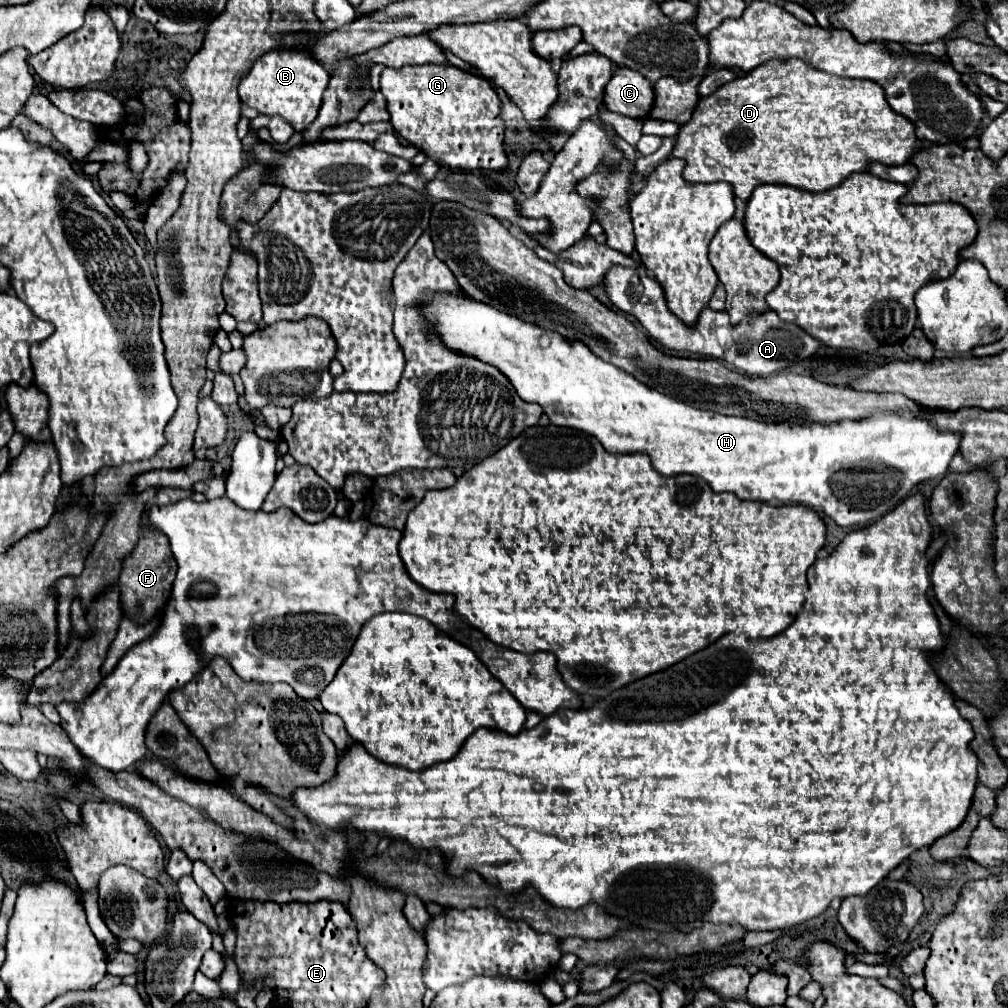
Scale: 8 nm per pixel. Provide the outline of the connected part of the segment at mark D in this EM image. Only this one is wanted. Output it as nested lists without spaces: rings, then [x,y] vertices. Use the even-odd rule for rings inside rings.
[[[790,58],[790,60],[770,60],[750,72],[740,74],[738,78],[734,78],[732,82],[724,84],[722,88],[718,88],[718,92],[712,92],[706,98],[698,100],[698,108],[694,108],[694,118],[680,126],[678,134],[676,134],[676,144],[672,150],[672,158],[682,158],[686,162],[684,166],[684,180],[688,182],[730,182],[734,196],[740,200],[748,200],[752,190],[760,184],[786,184],[786,186],[794,186],[794,188],[802,188],[808,192],[822,192],[822,190],[830,190],[834,186],[838,186],[846,176],[850,176],[852,172],[864,172],[868,170],[870,162],[882,162],[886,166],[898,166],[898,164],[906,164],[910,160],[910,156],[922,148],[922,140],[916,138],[914,134],[914,124],[896,114],[886,98],[884,98],[884,90],[870,82],[870,80],[856,80],[856,78],[840,78],[840,76],[830,76],[818,68],[810,68],[810,64],[806,64],[804,60],[798,58]]]

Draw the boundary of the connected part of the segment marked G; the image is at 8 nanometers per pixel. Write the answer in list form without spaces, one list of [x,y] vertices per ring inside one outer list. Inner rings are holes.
[[[416,64],[398,70],[384,68],[380,92],[388,102],[394,130],[442,168],[450,172],[508,170],[504,122],[500,116],[502,104],[486,78],[464,72],[452,64]]]

